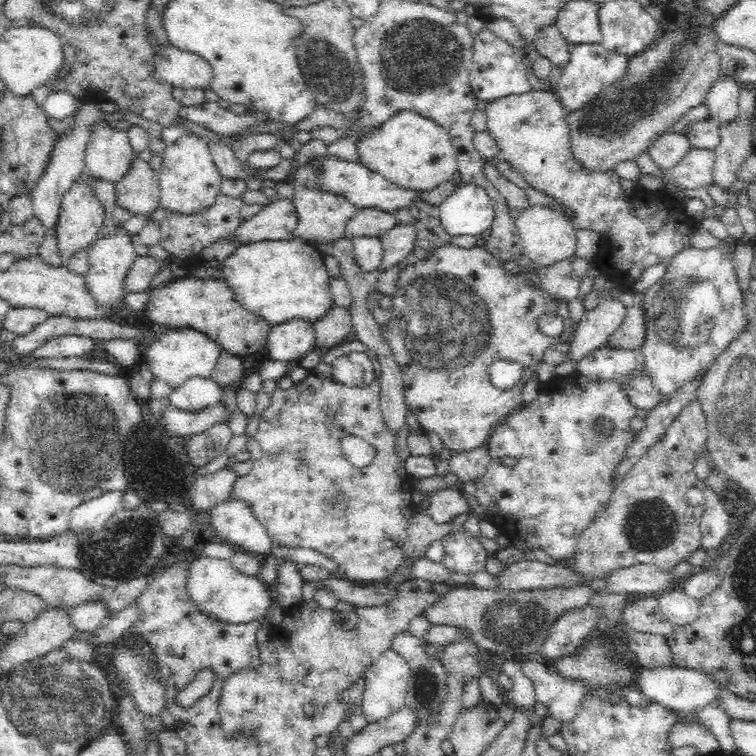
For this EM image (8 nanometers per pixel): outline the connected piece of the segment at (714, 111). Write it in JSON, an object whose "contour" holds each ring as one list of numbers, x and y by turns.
{"contour":[[724,76,712,85,712,90,708,92,704,103,710,112,708,119,715,123,736,119,739,111,740,89,740,83,730,76]]}

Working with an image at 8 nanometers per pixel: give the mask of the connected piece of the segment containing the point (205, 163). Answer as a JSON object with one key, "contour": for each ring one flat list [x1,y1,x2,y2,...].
{"contour":[[184,134,175,138,167,148,161,153,162,163,161,169,156,172,159,177,160,184,160,207,166,212,181,212,182,214,198,214,200,210,208,208,219,195,220,184,222,176,218,171,214,161,212,161,211,154,208,150,209,140,204,136,198,137,196,135]]}

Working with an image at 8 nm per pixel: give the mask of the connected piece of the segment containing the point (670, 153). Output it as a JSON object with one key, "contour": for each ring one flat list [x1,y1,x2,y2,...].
{"contour":[[664,133,650,146,648,155,662,171,669,172,692,148,691,142,681,133]]}

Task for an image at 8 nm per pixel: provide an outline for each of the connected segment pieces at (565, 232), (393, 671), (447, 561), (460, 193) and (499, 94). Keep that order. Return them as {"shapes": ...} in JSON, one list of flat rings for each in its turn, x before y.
{"shapes":[[[529,205,521,210,515,225,525,252,538,266,550,266,560,260,570,260,576,251,576,228,559,211,540,205]],[[394,650,382,654,364,674,362,714,369,723,388,718,405,704,410,667]],[[468,512,470,518,464,525,450,526,449,534,442,538,444,547,443,561,446,569,453,573,472,576,486,568,486,559,489,554,482,548,478,536,480,534,479,519,473,512]],[[462,183,456,191,448,196,439,208,439,219,442,228,451,236,462,236,469,234,478,237,492,226,495,217,495,202,489,197,483,186,473,183]],[[486,27,473,38,473,62,469,83,477,99,494,101,498,98,518,96,532,91,527,74,530,67,526,66,523,54]]]}

